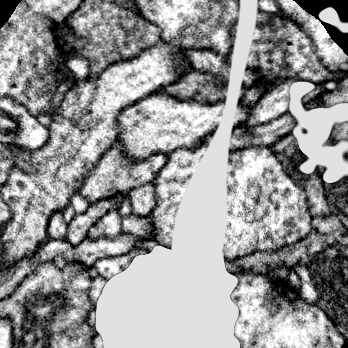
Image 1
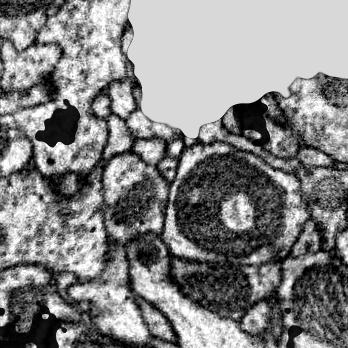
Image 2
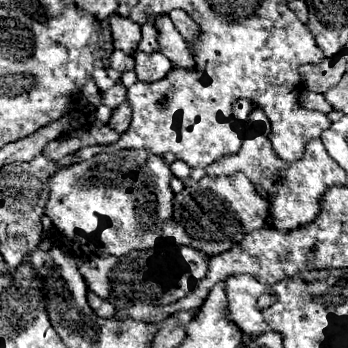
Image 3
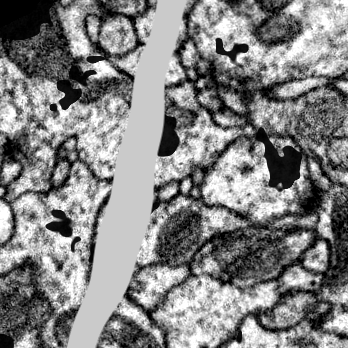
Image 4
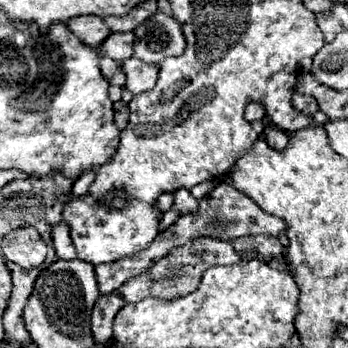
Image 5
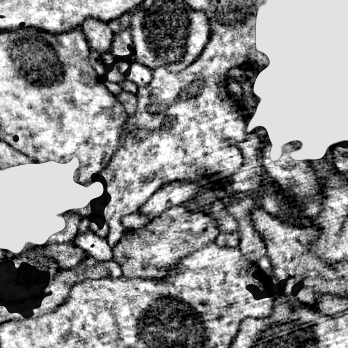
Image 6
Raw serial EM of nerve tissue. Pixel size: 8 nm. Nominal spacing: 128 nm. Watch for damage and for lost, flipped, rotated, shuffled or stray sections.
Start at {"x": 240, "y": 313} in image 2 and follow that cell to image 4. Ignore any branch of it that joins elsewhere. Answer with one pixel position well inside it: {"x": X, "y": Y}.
{"x": 241, "y": 260}

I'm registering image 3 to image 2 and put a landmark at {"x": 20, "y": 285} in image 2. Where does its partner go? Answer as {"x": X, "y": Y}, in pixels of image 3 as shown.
{"x": 325, "y": 289}

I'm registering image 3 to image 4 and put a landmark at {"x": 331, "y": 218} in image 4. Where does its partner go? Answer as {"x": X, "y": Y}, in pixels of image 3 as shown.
{"x": 69, "y": 268}

